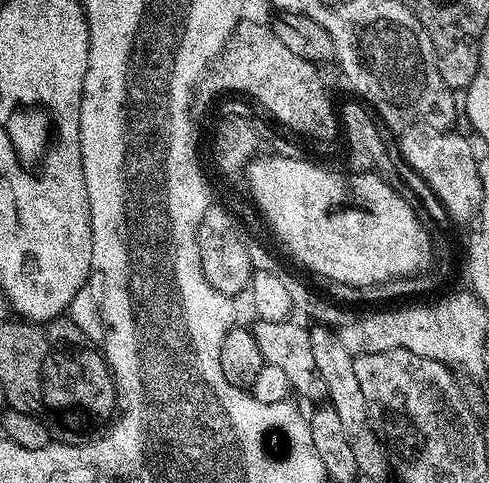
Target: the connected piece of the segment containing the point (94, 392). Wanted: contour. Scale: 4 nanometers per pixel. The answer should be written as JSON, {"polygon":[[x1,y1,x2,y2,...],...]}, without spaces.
{"polygon":[[72,317,52,318,50,322,29,321,29,328,37,328,43,334,45,352,43,352,43,358,41,358,41,364,37,370,39,376,33,378,33,384,37,384,37,390,27,390,27,394,29,392,37,394,33,398,35,406,25,404,25,406,19,407,18,411,34,414,35,408,39,404,39,419,48,425,50,431,60,441,67,442,70,446,79,446,82,442,92,442,114,421,117,410,117,386,113,382,113,373,109,371,109,365,105,362,105,355,73,323]]}

